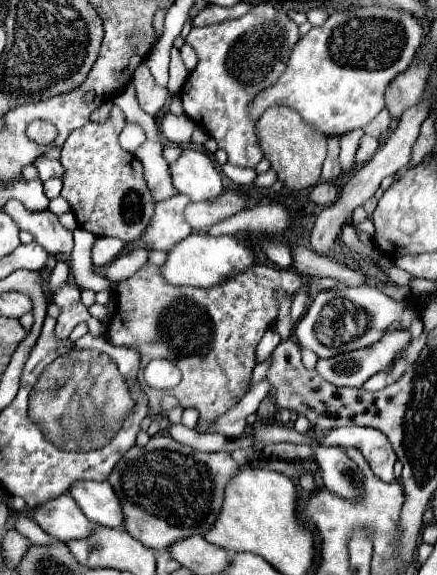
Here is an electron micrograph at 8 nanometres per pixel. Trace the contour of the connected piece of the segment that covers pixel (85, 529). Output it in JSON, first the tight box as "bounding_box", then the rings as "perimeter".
{"bounding_box":[32,495,98,543],"perimeter":[[[60,495],[50,499],[46,505],[40,505],[32,511],[32,519],[54,539],[66,543],[80,537],[90,537],[98,527],[78,509],[76,501],[70,495]]]}

